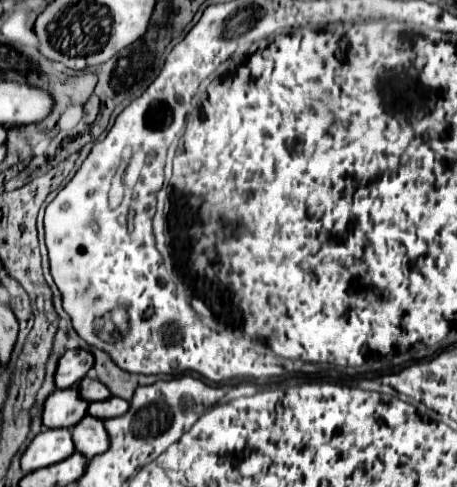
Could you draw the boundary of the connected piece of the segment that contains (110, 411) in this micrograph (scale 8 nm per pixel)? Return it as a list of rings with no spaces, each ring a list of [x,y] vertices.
[[[111,397],[111,399],[105,399],[105,401],[97,401],[97,403],[91,403],[89,407],[89,415],[93,417],[99,417],[99,419],[111,419],[111,417],[121,417],[129,411],[129,403],[119,399],[119,397]]]

